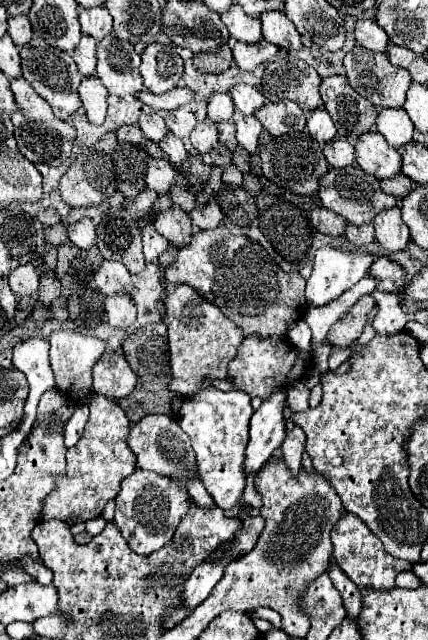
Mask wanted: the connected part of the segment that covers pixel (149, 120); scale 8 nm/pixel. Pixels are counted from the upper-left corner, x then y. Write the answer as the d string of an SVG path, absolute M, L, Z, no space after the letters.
M143 115L139 119L139 127L145 133L145 137L151 139L153 143L159 143L165 137L165 133L167 133L165 121L159 115Z

